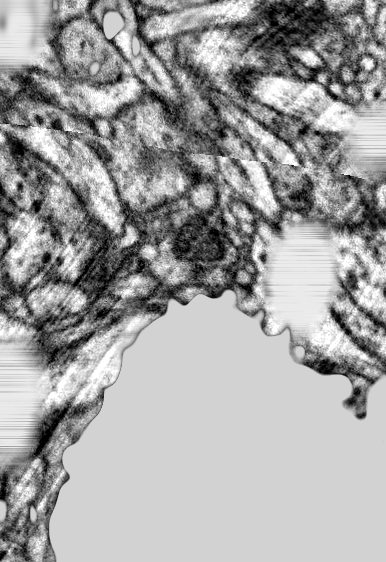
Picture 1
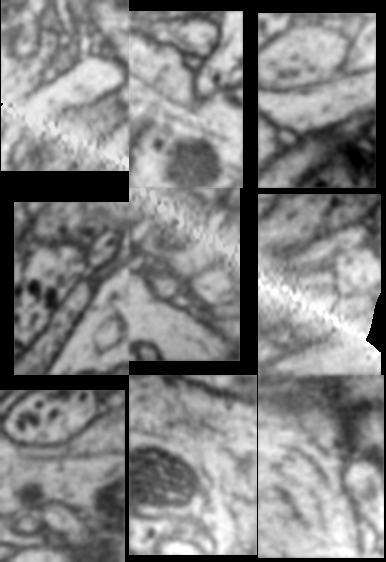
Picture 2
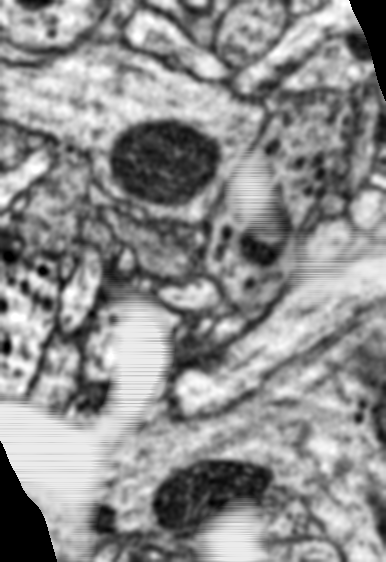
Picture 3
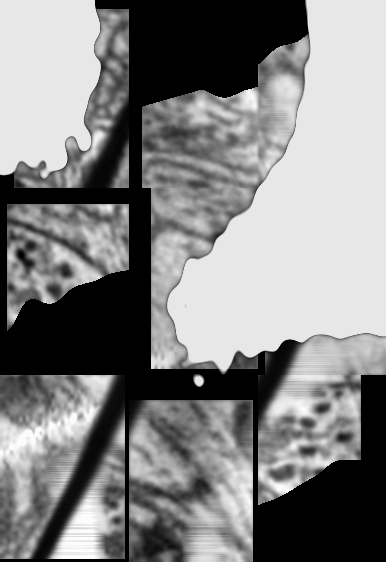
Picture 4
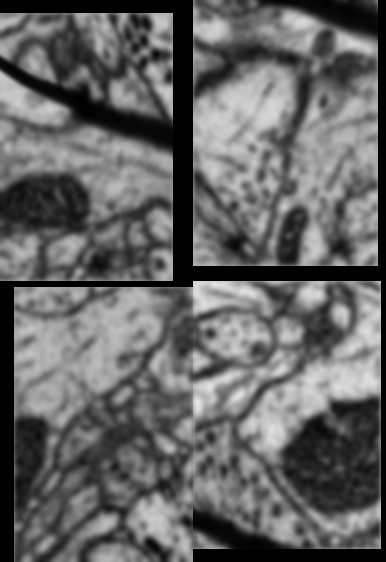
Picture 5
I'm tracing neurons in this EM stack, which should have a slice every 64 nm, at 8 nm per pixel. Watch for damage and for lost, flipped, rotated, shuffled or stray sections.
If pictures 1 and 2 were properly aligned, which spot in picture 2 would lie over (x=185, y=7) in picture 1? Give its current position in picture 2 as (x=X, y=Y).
(x=168, y=19)

